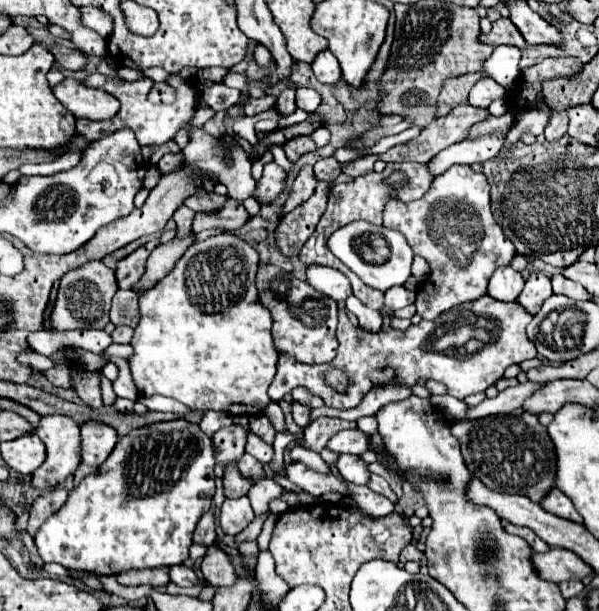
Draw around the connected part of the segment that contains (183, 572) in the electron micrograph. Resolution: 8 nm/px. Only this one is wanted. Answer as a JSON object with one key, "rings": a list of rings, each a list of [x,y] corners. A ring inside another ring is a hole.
{"rings":[[[184,564],[170,568],[170,580],[178,586],[196,586],[198,584],[198,578],[196,578],[194,570],[184,566]]]}

